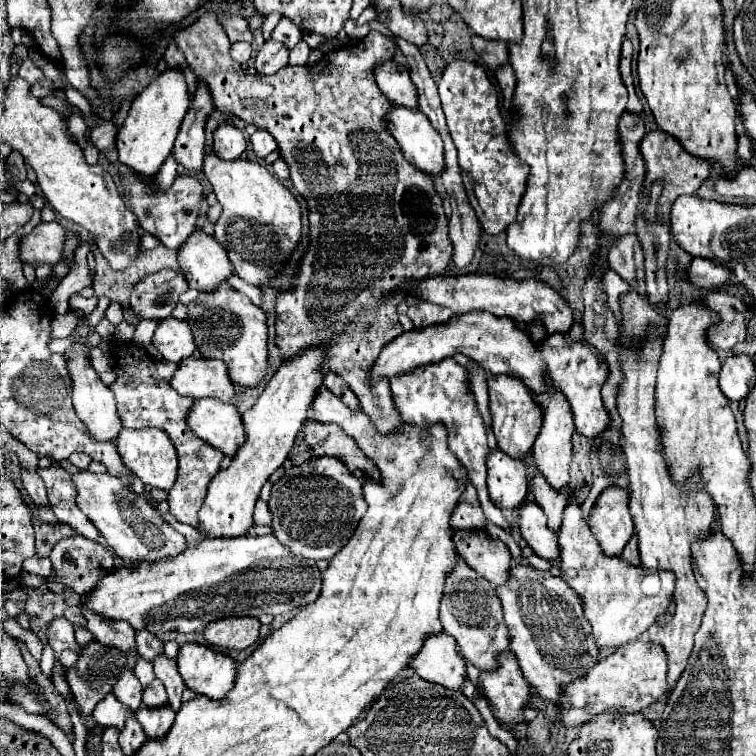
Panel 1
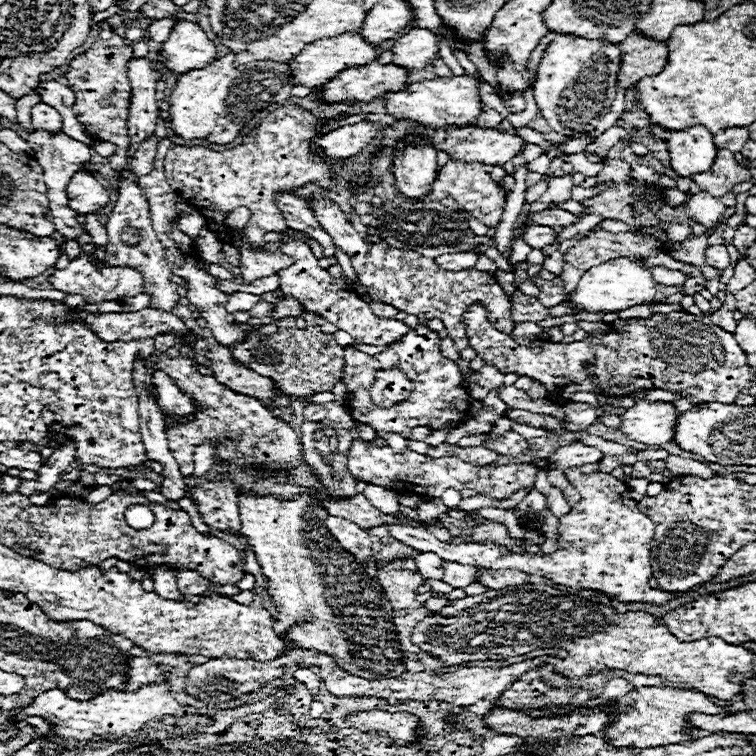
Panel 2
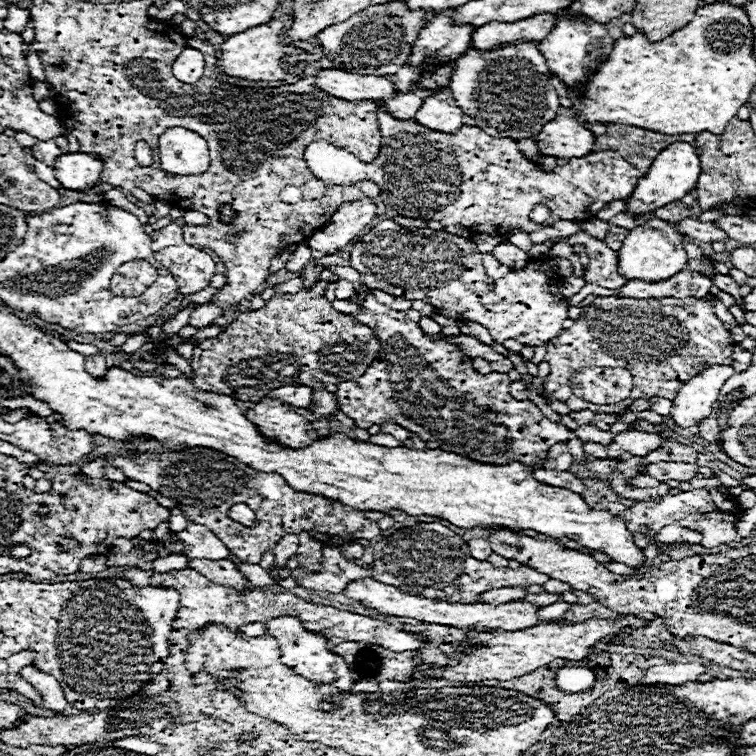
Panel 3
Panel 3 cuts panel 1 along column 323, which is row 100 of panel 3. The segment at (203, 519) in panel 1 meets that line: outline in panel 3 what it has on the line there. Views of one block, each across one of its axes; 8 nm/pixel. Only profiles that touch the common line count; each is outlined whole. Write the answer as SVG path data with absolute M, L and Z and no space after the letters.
M334 68L320 70L316 74L316 84L320 90L332 94L334 98L342 98L348 102L380 102L398 94L396 86L382 76L360 76Z

